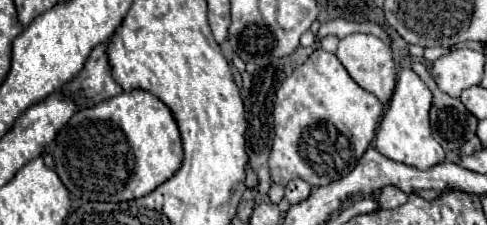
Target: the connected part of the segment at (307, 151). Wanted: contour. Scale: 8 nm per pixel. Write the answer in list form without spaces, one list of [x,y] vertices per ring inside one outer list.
[[[316,49],[276,91],[272,113],[276,145],[272,145],[268,159],[272,181],[284,187],[288,181],[300,177],[308,185],[320,187],[348,175],[374,139],[382,113],[384,103],[364,91],[336,55]]]

